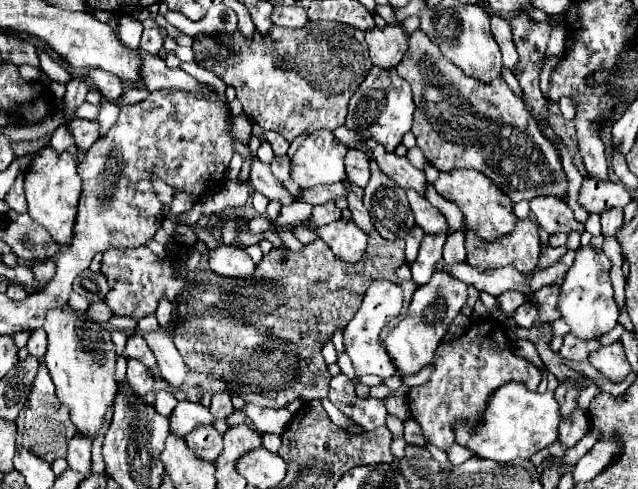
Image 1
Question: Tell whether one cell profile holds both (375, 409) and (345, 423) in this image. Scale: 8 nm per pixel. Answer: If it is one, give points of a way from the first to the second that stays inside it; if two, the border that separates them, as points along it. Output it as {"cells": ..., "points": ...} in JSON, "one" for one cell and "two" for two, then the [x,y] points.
{"cells":"two","points":[[328,397],[347,418],[351,418],[357,425]]}

